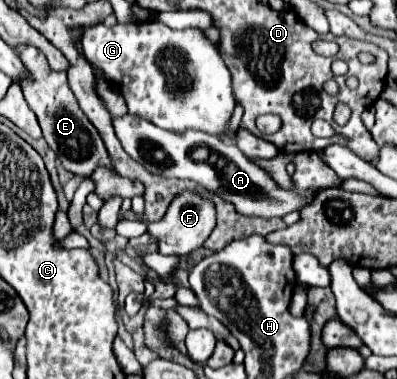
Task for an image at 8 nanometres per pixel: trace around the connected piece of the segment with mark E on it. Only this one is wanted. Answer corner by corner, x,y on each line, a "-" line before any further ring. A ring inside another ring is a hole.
18,46
16,52
18,52
20,60
24,62
24,66
28,68
30,78
32,78
22,84
24,98
40,122
44,140
48,142
48,146
54,152
58,152
62,166
68,172
78,174
78,176
86,176
86,168
110,166
110,170
114,170
114,166
110,162
110,154
106,154
106,146
102,146
102,138
98,138
98,130
94,130
94,126
90,126
90,120
80,110
76,96
68,86
66,72
52,70
46,56
40,50
36,50
34,46
-
72,150
76,152
74,158
72,158

